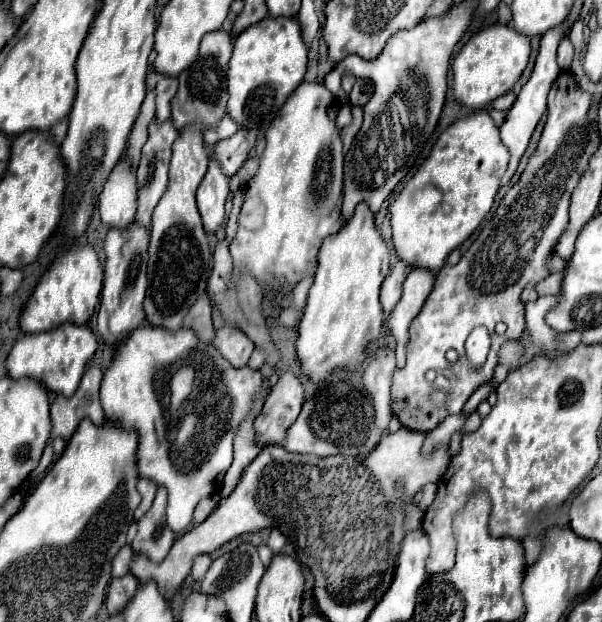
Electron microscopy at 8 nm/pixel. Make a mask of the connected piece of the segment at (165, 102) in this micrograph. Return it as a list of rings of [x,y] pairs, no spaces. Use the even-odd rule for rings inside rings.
[[[149,74],[147,76],[149,86],[155,90],[157,94],[157,122],[163,122],[167,118],[171,118],[171,98],[177,92],[177,78],[173,76],[165,76],[165,74]]]

